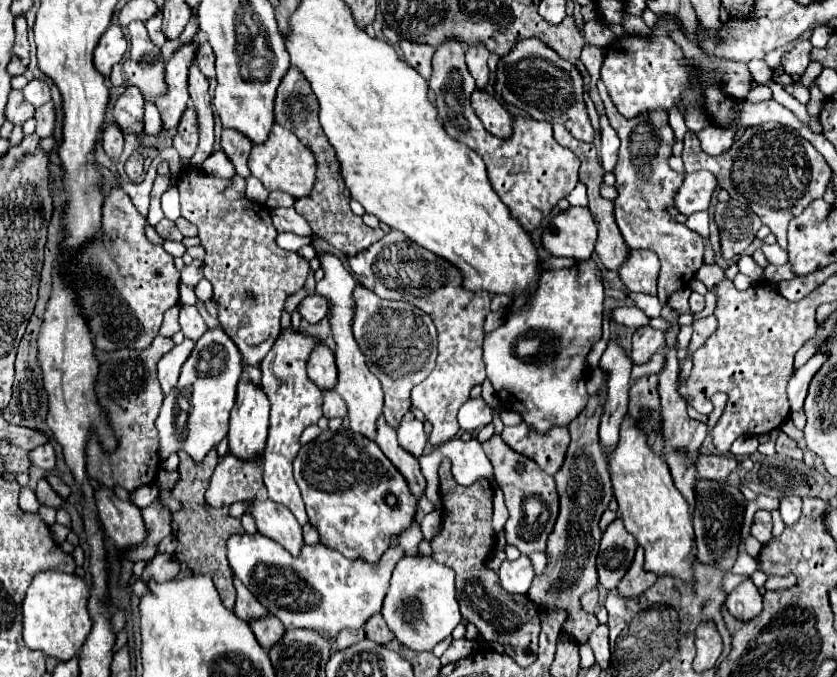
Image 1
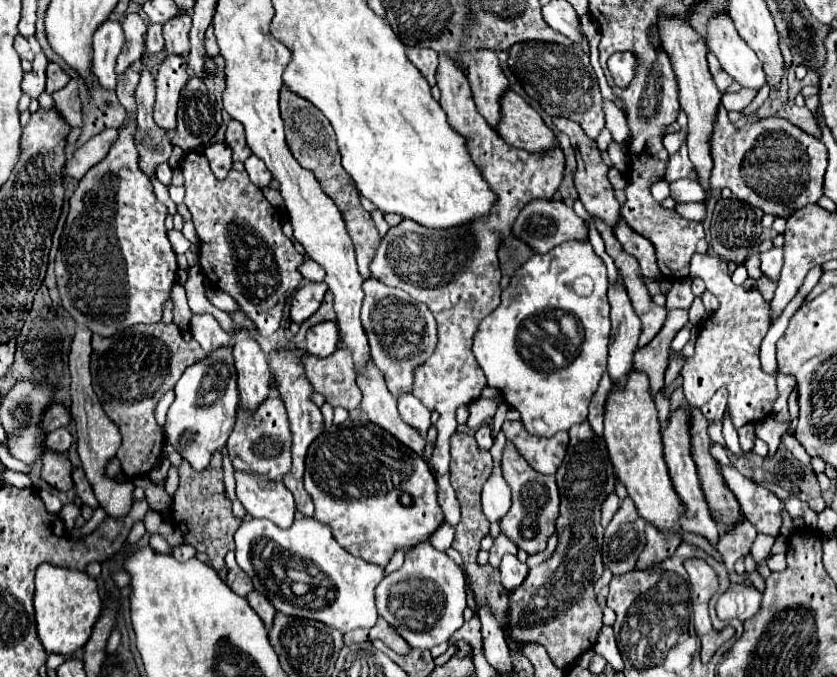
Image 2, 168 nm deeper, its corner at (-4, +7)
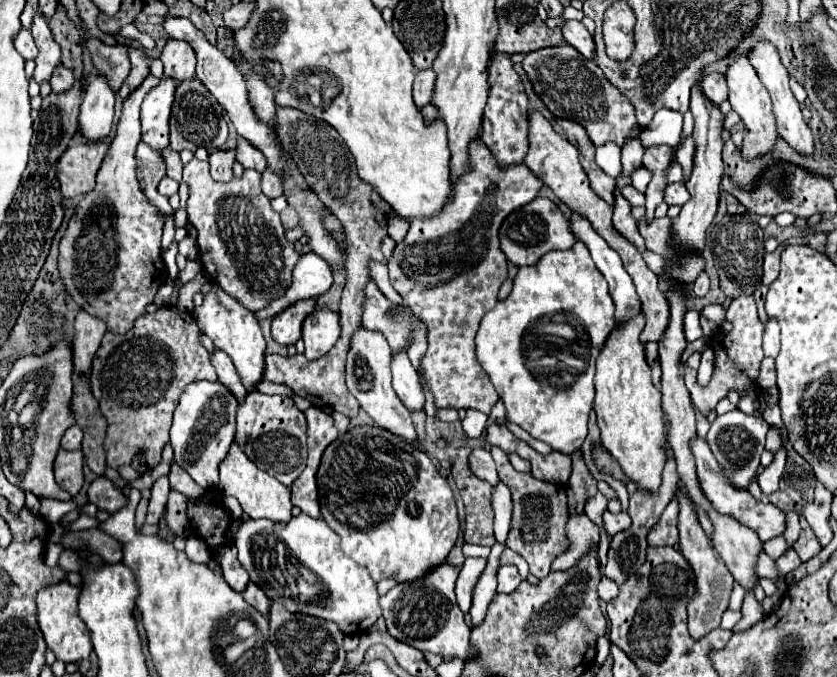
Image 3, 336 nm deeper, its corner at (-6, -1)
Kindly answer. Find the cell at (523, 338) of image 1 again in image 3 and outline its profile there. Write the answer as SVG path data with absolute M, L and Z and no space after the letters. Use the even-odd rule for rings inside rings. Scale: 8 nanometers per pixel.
M577 241L571 249L567 251L551 251L547 255L541 257L539 263L531 265L531 267L519 267L519 273L517 277L513 279L513 291L509 293L507 299L499 301L495 305L495 309L491 309L483 319L481 319L481 325L479 325L479 331L477 331L477 337L475 337L475 343L477 343L477 361L481 363L483 371L489 375L495 391L499 393L499 397L503 399L505 403L505 409L507 409L507 419L521 425L531 437L551 445L555 451L563 451L563 453L573 453L575 449L579 449L587 437L587 421L589 421L589 413L593 409L593 399L595 399L595 387L593 387L593 377L595 377L595 361L607 341L607 337L611 335L613 327L615 327L615 319L613 319L613 301L611 301L611 295L607 291L607 281L605 277L599 273L599 269L595 267L595 263L591 261L591 255L589 255L589 249L587 245L583 245L583 241Z

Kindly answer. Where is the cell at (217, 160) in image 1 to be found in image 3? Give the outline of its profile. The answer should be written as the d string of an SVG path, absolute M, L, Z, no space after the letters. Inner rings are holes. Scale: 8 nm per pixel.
M213 151L209 155L209 165L211 165L211 177L219 183L229 183L233 179L231 167L235 163L235 151Z

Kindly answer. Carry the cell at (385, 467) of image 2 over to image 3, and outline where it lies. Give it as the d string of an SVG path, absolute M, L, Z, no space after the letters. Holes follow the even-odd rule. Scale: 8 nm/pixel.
M377 425L353 427L325 449L317 471L317 487L321 517L341 537L343 553L367 567L375 581L387 577L395 581L415 581L423 577L427 569L441 565L457 543L459 519L449 483L423 451Z

